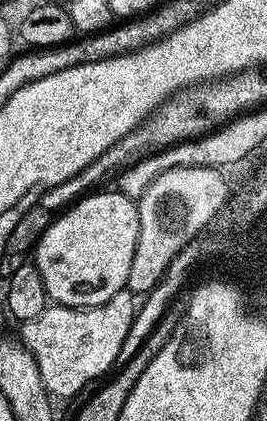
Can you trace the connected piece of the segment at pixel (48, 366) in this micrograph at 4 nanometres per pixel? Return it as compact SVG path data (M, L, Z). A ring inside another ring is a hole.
M125 288L100 306L76 308L51 304L37 320L22 323L21 341L37 360L48 394L56 399L71 398L81 393L94 378L101 377L114 362L118 363L121 346L133 326L136 311L136 295Z

